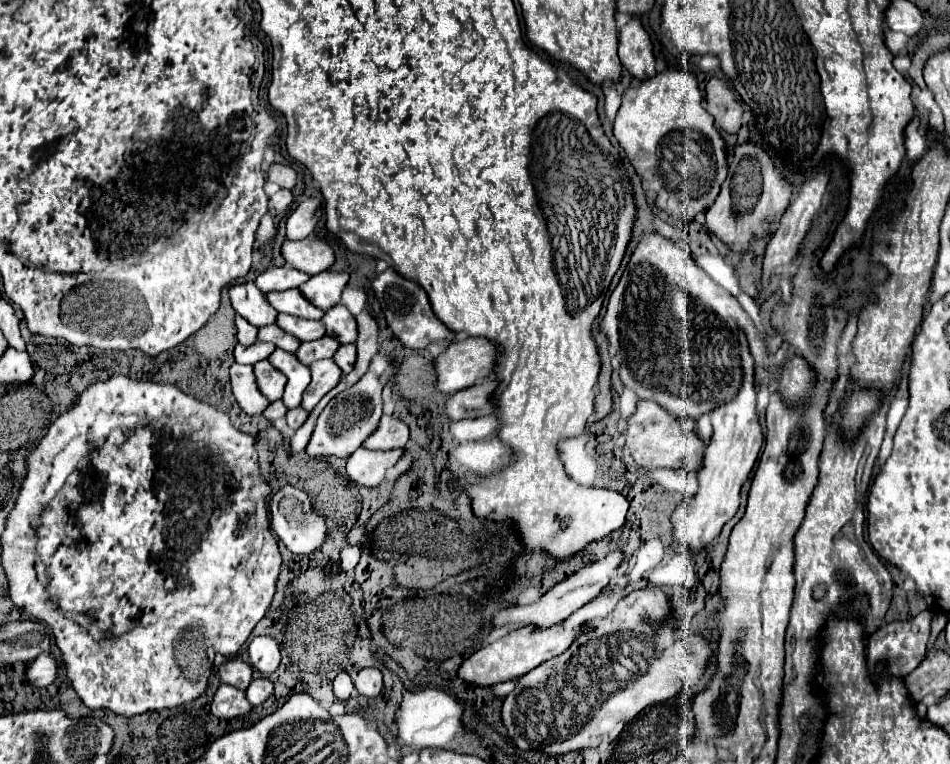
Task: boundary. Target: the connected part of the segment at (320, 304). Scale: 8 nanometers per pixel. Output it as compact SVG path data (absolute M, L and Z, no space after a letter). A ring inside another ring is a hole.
M324 271L314 277L310 277L302 287L302 295L316 305L322 311L328 311L330 307L340 303L340 293L348 283L348 273L334 273L334 271Z

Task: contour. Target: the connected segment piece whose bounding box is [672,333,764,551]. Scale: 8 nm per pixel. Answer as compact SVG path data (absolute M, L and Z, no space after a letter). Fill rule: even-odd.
M740 333L740 353L742 353L742 371L744 371L744 381L738 391L738 395L722 405L716 407L710 413L710 421L714 425L714 435L710 445L706 447L704 453L704 465L698 473L698 483L700 489L698 493L688 499L688 503L680 509L674 511L672 523L674 523L674 535L676 541L686 543L692 551L702 549L712 539L716 539L724 527L726 521L730 521L738 509L740 503L740 487L748 479L756 457L760 453L764 435L762 435L762 425L756 413L756 387L754 387L754 359L748 349L746 337Z

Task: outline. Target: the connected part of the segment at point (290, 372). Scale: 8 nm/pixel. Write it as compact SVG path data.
M276 349L270 359L268 359L278 371L282 371L286 377L288 377L288 383L286 383L286 391L284 391L284 405L288 409L294 409L294 407L300 407L300 401L302 401L302 393L306 391L308 383L310 383L310 369L306 365L302 365L296 355L292 353L286 353L282 349Z

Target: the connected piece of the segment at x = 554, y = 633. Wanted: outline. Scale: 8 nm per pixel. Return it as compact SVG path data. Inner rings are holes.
M562 623L548 627L548 629L524 627L524 629L518 629L518 631L512 631L506 637L502 637L502 639L498 639L498 641L486 645L486 647L482 647L480 651L476 651L470 659L466 659L462 663L458 675L464 681L480 685L480 687L488 687L488 685L502 683L502 681L508 681L508 679L514 679L514 677L522 677L528 671L532 671L534 667L538 667L540 663L544 663L544 661L560 655L562 651L566 651L570 647L570 643L574 643L574 639L578 635L582 635L584 631L586 631L586 625L564 627Z

